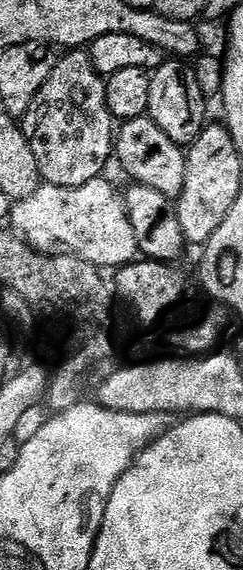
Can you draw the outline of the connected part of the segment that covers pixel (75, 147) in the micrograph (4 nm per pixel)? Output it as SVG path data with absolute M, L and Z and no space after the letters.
M72 48L65 58L56 58L56 67L50 72L46 84L37 92L30 111L32 127L27 127L28 143L38 160L38 172L47 185L62 188L78 188L101 177L114 158L114 119L106 104L106 78L97 72L92 55L87 49Z

